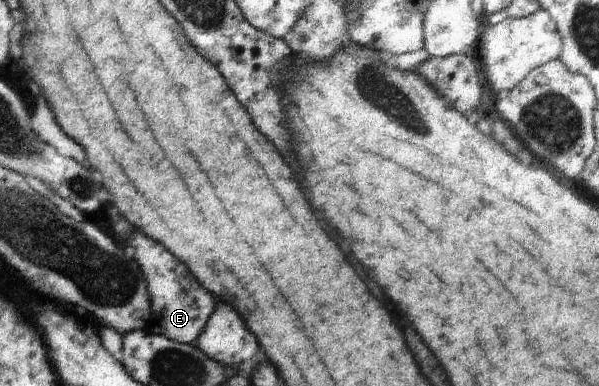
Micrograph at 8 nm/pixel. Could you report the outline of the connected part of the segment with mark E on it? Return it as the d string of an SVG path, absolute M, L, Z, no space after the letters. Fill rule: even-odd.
M134 229L128 239L120 240L120 243L134 249L132 259L139 265L146 282L151 313L146 329L179 344L192 345L215 308L215 297L194 281L182 261L170 255L160 243L144 237L140 231Z

